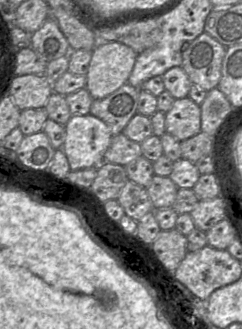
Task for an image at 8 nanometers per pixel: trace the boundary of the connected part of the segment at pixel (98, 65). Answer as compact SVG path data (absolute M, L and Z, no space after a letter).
M99 41L92 50L85 88L93 99L102 99L128 83L138 54L116 41Z

